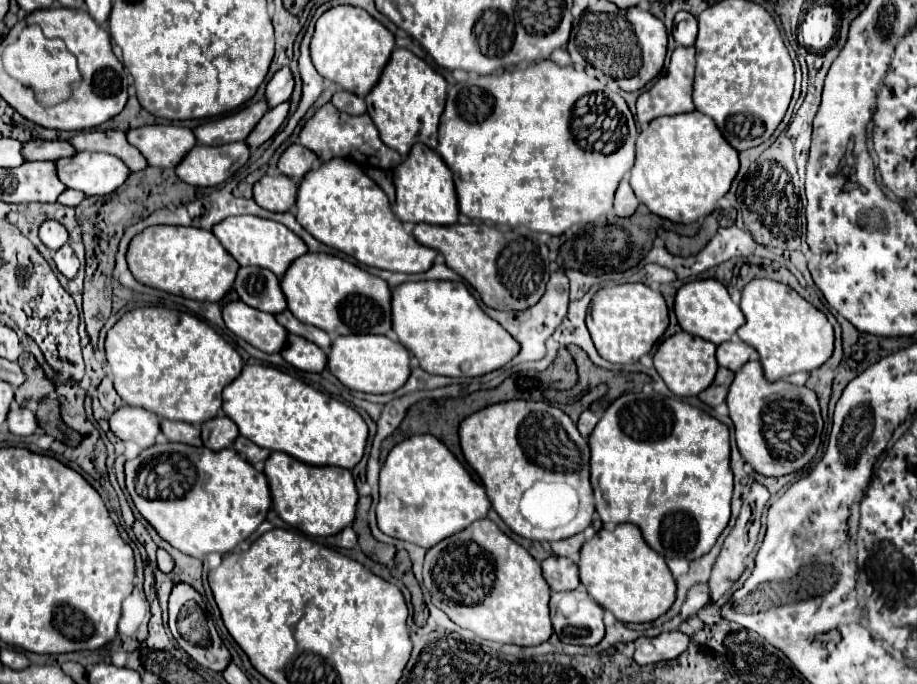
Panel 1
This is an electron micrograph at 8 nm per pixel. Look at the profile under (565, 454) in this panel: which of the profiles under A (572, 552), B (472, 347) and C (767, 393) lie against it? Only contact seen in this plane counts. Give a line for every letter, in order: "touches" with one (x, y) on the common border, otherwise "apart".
A: touches (568, 537)
B: apart
C: apart

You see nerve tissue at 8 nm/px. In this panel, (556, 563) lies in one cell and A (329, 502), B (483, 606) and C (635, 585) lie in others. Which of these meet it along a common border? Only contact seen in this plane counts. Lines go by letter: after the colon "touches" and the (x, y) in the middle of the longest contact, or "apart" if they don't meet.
A: apart
B: touches (544, 577)
C: touches (579, 573)

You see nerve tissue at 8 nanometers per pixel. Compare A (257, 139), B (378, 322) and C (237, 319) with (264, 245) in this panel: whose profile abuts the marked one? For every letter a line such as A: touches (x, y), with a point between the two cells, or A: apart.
A: apart
B: touches (292, 262)
C: apart

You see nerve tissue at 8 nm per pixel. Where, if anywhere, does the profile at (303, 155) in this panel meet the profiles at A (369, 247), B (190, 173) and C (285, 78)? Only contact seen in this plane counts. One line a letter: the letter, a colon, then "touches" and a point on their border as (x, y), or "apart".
A: touches (307, 172)
B: apart
C: apart

